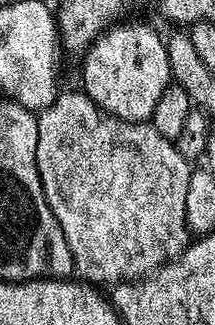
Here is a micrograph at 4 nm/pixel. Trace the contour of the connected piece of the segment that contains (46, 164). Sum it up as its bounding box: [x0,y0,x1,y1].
[36,92,190,284]

